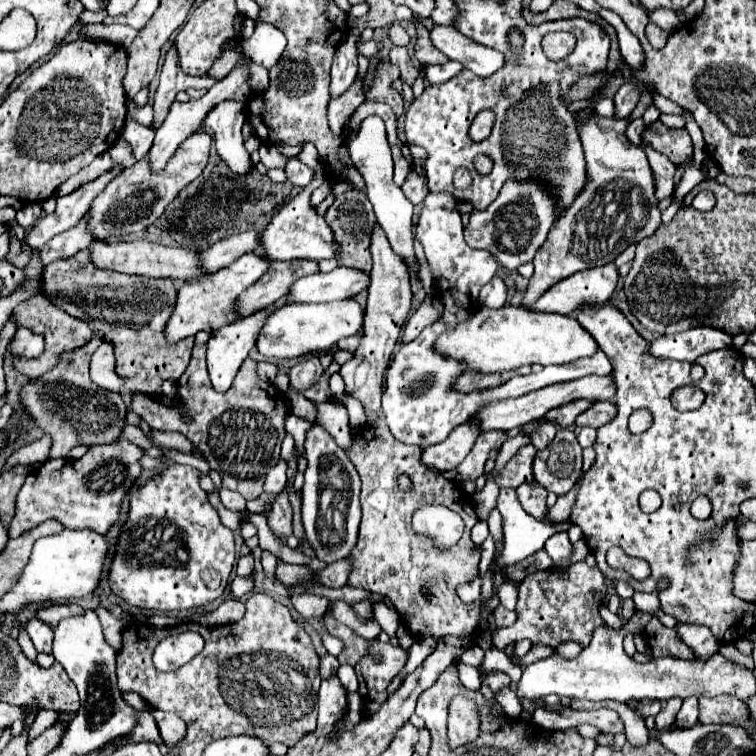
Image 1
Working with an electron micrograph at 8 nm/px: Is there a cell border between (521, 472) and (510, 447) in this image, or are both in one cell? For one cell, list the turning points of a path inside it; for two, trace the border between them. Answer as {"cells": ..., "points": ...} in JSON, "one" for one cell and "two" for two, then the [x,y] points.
{"cells":"two","points":[[495,477],[501,473],[506,464],[523,445],[530,443]]}

